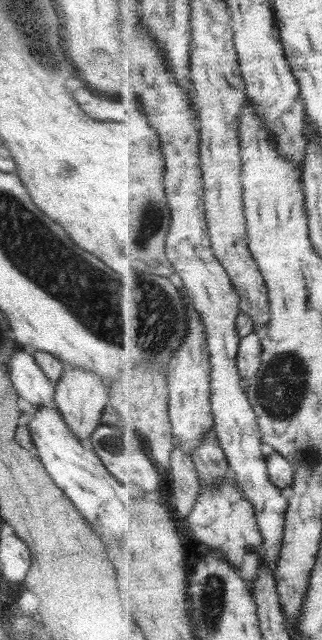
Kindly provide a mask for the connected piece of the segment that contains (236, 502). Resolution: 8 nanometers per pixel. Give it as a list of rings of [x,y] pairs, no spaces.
[[[226,477],[215,487],[209,487],[201,480],[198,501],[200,502],[196,502],[192,510],[192,516],[188,516],[188,528],[192,532],[192,538],[210,548],[210,551],[224,553],[238,570],[242,580],[246,580],[250,588],[254,588],[265,556],[264,537],[258,527],[254,507],[245,499],[245,494],[236,482],[236,478]]]

